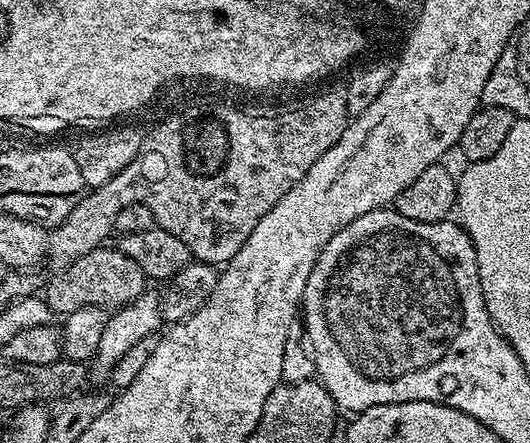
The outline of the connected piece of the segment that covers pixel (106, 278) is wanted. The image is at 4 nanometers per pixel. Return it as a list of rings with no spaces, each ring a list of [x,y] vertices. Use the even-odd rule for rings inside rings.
[[[112,245],[95,247],[86,257],[78,257],[69,267],[63,268],[42,291],[42,298],[48,303],[52,313],[63,317],[74,313],[74,309],[102,307],[115,309],[125,307],[130,301],[144,294],[146,277],[134,261],[127,259],[119,249]]]

